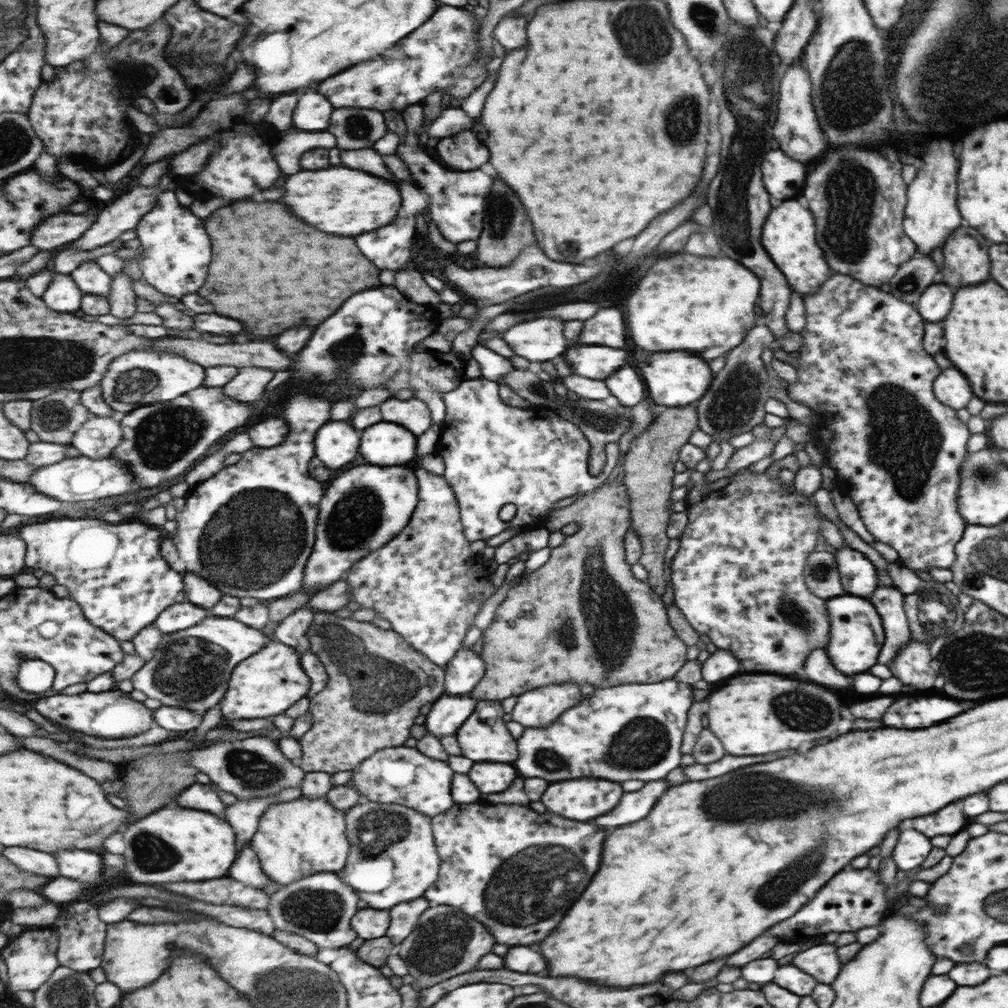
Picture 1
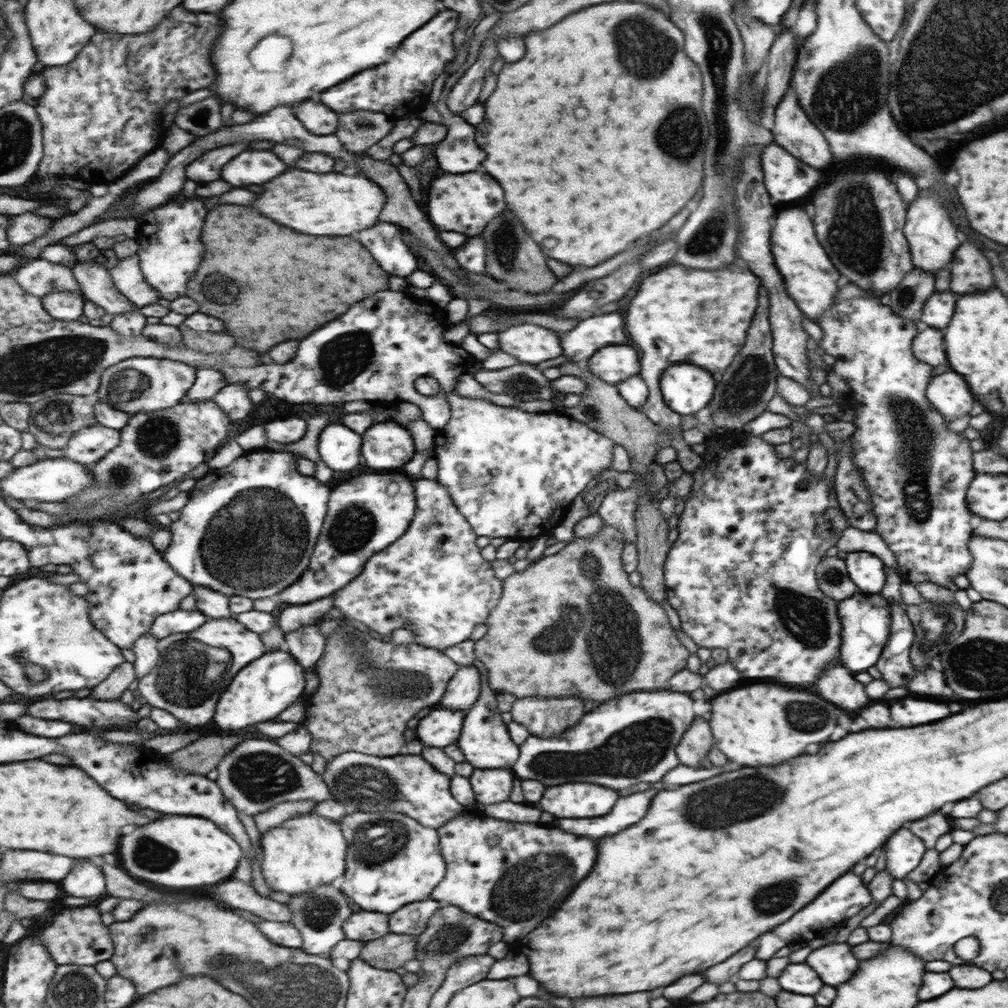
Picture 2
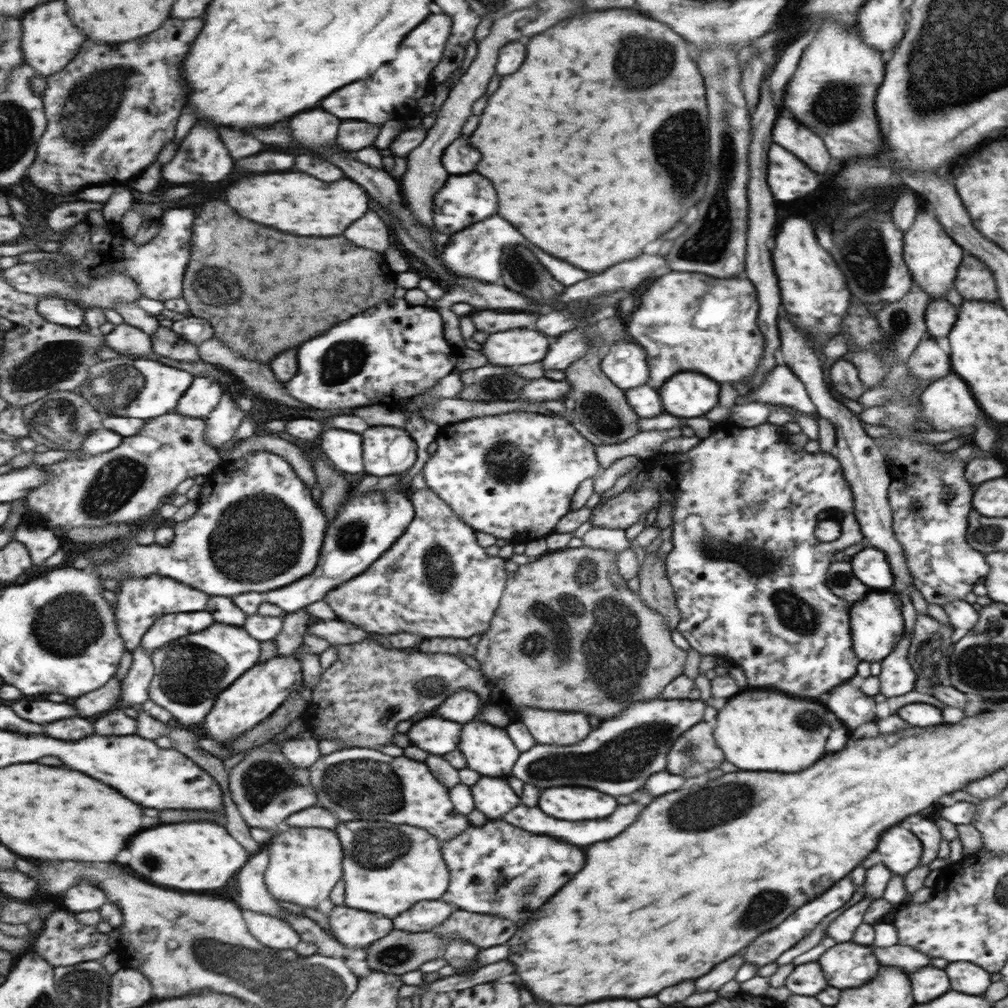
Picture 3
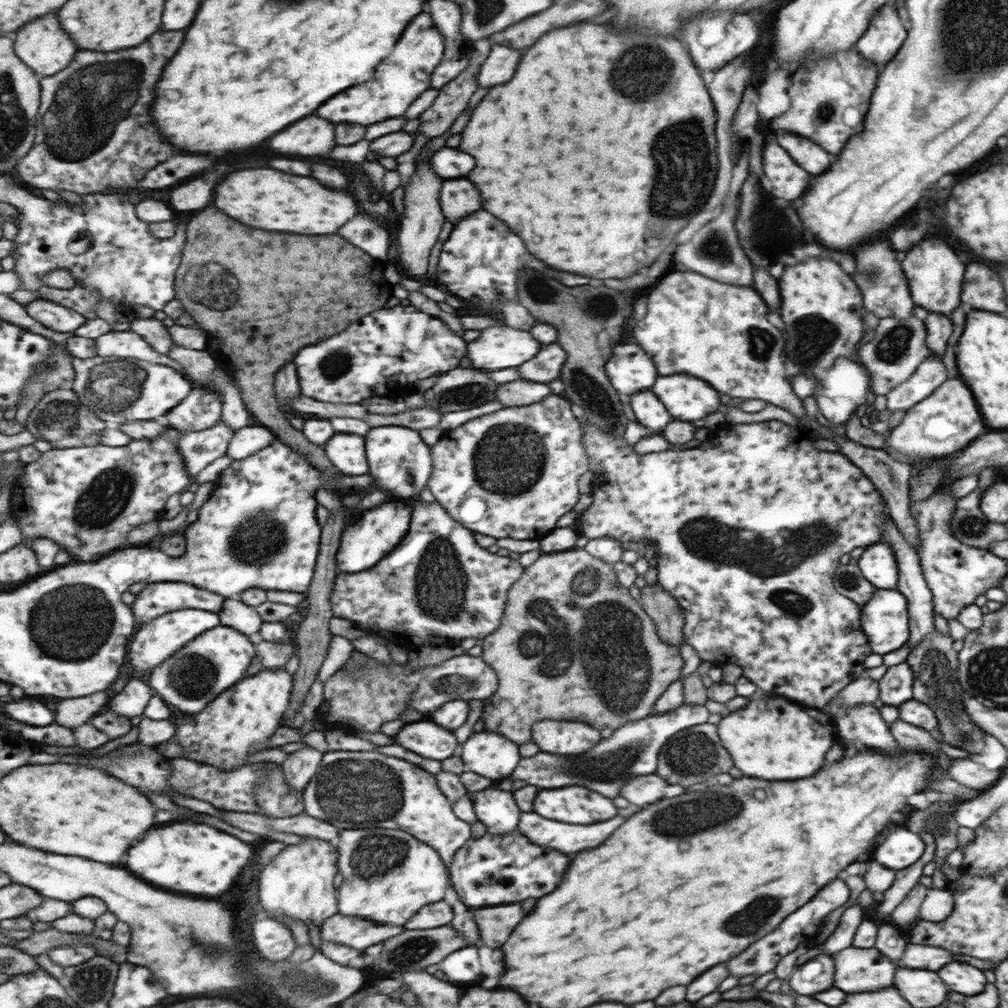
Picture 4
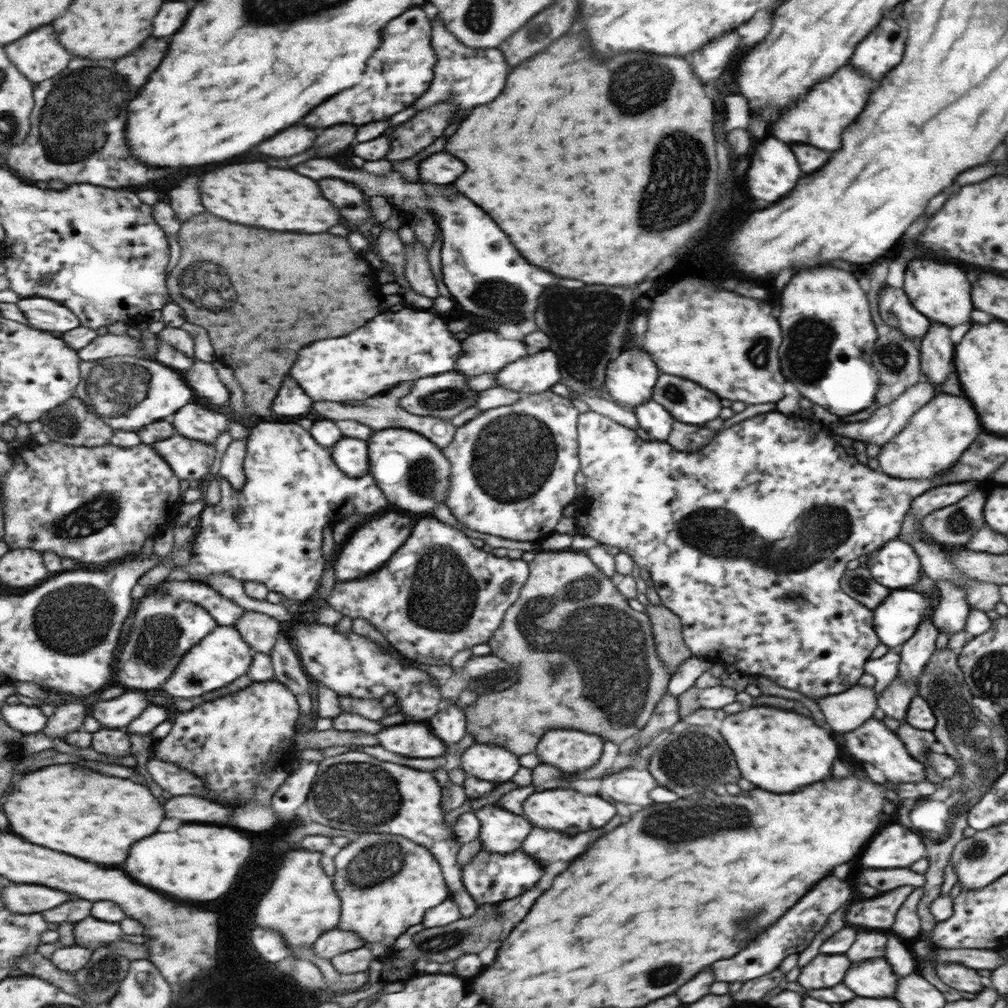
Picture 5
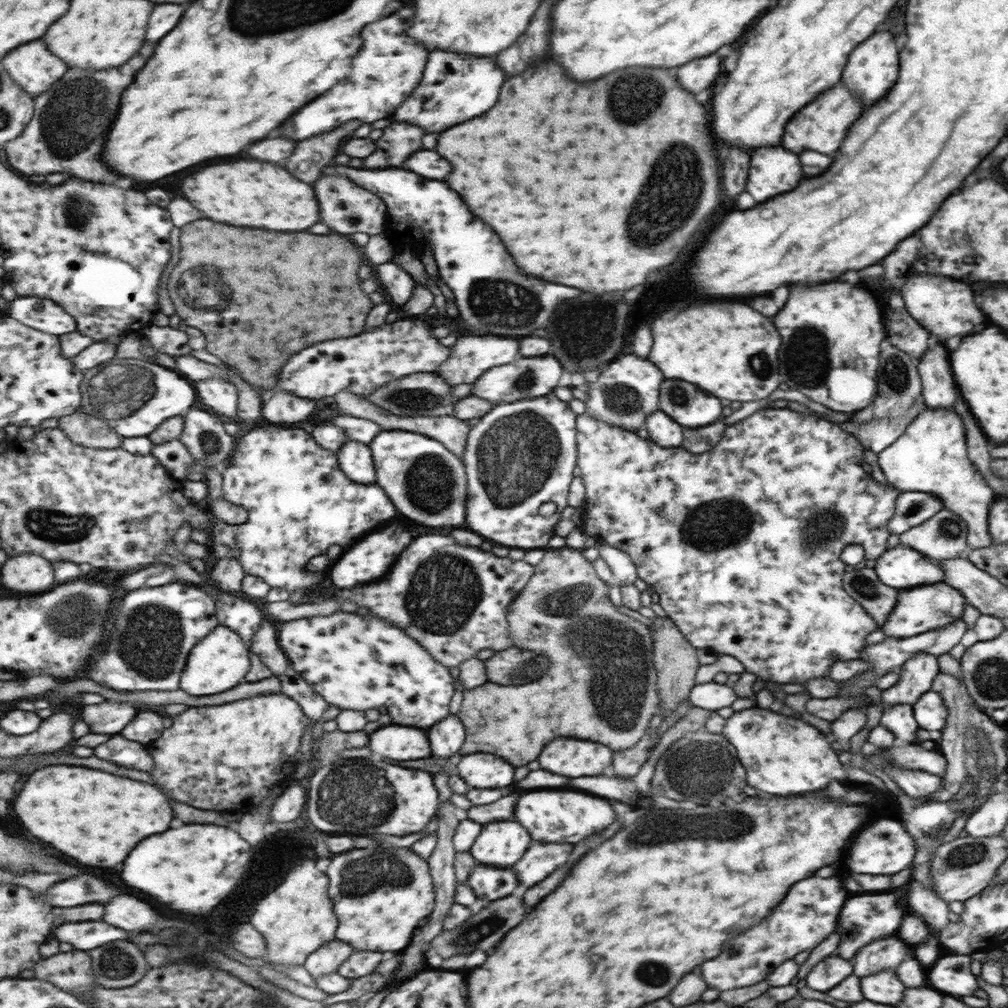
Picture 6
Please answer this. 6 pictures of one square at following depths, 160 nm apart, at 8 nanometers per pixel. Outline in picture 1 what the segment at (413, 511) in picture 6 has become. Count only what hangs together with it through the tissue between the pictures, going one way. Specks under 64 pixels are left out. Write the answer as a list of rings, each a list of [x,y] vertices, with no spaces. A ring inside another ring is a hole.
[[[381,422],[363,432],[361,454],[375,466],[399,466],[417,456],[417,436],[401,424]]]

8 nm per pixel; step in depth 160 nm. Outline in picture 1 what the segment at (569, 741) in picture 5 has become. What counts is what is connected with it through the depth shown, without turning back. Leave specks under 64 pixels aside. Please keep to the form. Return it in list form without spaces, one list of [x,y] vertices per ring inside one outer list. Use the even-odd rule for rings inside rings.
[[[549,684],[547,688],[534,688],[517,697],[517,702],[511,712],[512,719],[526,727],[546,727],[561,716],[567,708],[574,707],[581,700],[577,684]]]

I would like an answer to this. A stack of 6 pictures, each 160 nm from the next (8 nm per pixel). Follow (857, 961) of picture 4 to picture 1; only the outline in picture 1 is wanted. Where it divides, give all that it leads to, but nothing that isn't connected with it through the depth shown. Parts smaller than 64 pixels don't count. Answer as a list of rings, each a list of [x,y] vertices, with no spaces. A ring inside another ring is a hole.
[[[831,943],[817,944],[803,952],[797,952],[797,954],[793,954],[791,962],[797,968],[803,968],[803,972],[807,972],[809,976],[815,976],[815,980],[819,980],[823,984],[833,982],[833,978],[837,976],[839,968],[841,968],[841,964],[835,956],[835,948],[831,946]]]

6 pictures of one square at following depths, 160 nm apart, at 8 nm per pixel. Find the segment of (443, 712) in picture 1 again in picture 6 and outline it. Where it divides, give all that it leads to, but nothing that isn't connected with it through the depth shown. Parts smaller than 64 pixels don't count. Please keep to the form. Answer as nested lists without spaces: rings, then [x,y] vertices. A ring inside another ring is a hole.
[[[385,726],[371,734],[371,750],[391,760],[419,760],[431,756],[425,730],[409,726]]]

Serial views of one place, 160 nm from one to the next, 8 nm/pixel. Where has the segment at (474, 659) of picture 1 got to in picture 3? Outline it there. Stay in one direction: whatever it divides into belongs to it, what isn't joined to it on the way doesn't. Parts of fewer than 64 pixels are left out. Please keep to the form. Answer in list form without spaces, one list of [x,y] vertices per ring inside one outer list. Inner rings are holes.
[[[463,689],[446,698],[433,714],[439,714],[440,717],[464,725],[476,718],[482,704],[483,698],[477,692],[473,692],[471,689]]]

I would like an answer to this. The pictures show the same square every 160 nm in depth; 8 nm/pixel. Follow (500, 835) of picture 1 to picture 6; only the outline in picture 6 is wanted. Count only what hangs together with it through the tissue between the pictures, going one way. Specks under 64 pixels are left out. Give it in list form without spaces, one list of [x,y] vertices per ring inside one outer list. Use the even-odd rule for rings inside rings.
[[[478,863],[467,883],[481,900],[496,901],[511,896],[519,888],[519,877],[514,868],[499,868]]]

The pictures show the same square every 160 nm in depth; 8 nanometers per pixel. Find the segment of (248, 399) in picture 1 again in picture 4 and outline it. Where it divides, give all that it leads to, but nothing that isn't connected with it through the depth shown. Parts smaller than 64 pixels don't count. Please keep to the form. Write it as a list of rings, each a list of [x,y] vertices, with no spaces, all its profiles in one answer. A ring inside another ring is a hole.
[[[222,418],[211,428],[199,432],[181,433],[178,444],[179,452],[184,456],[187,470],[193,480],[212,462],[226,456],[235,433],[236,430],[232,429]]]

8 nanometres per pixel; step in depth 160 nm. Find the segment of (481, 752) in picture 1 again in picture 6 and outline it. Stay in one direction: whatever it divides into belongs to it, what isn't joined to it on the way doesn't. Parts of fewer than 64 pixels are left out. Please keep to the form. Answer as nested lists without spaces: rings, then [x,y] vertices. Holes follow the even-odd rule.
[[[471,754],[461,758],[459,774],[469,786],[477,788],[505,788],[515,782],[515,766],[493,754]]]

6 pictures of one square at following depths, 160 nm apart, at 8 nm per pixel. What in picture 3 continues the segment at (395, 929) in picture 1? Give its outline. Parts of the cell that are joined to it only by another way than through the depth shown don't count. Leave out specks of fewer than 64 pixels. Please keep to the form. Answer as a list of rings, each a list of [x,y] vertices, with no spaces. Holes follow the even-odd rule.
[[[442,898],[439,900],[422,900],[394,918],[394,928],[405,932],[429,932],[441,926],[453,913],[451,906]]]

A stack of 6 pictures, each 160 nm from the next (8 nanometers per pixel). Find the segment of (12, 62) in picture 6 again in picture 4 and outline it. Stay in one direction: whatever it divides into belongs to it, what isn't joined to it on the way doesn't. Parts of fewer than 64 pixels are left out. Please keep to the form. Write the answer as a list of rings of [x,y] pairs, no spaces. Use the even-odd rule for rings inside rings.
[[[55,12],[51,16],[43,16],[43,20],[33,20],[31,24],[27,24],[27,28],[21,28],[13,36],[16,42],[14,44],[15,52],[19,58],[25,64],[30,65],[40,76],[53,76],[65,70],[73,62],[73,58],[75,58],[75,54],[79,50],[79,46],[61,28],[59,16]]]

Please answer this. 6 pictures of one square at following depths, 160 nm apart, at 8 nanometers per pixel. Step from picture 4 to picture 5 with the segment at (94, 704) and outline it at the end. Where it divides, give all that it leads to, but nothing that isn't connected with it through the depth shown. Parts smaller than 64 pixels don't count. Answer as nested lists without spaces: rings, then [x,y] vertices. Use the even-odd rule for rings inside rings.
[[[71,702],[57,708],[57,714],[51,716],[47,728],[43,730],[51,738],[63,738],[67,732],[75,732],[83,726],[89,714],[89,704],[85,702]]]

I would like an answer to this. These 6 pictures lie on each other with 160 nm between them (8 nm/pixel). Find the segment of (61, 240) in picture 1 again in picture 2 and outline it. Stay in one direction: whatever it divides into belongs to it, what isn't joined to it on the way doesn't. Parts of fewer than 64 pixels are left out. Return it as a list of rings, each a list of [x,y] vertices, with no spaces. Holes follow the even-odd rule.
[[[33,212],[22,213],[14,218],[8,228],[9,240],[20,247],[43,238],[53,228],[55,222],[45,216],[37,216]]]

